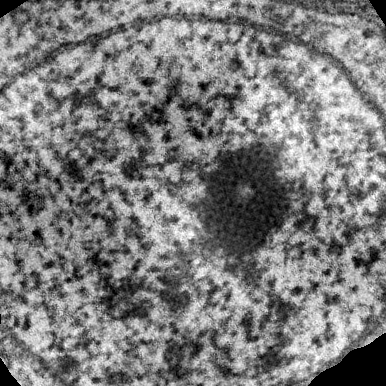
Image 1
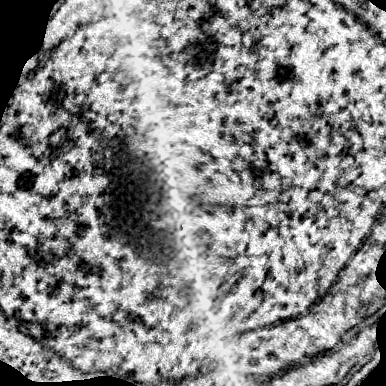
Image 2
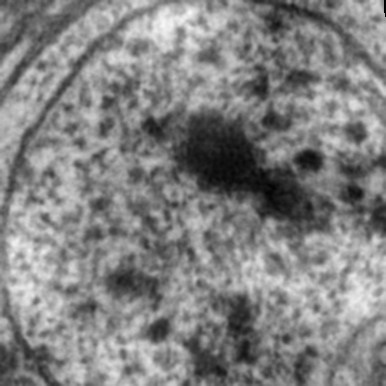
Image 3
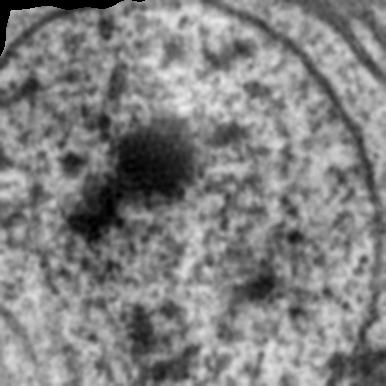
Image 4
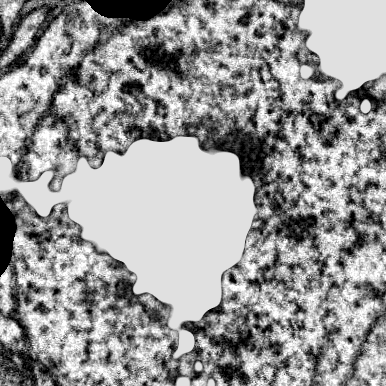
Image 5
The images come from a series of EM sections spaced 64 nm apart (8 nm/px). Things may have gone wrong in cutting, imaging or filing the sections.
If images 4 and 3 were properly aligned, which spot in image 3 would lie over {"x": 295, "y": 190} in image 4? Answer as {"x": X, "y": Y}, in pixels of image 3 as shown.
{"x": 93, "y": 188}

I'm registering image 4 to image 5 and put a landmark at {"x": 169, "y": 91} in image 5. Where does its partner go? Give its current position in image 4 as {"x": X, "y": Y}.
{"x": 216, "y": 91}

